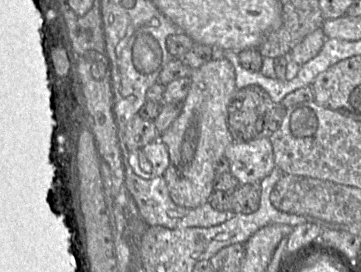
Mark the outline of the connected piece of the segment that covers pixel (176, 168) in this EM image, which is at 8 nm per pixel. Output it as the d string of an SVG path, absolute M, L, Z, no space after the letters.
M223 55L192 71L190 89L182 102L182 110L169 128L159 135L169 152L169 165L163 175L170 197L179 206L196 208L207 202L214 192L215 166L224 156L226 148L234 141L228 128L228 106L235 93L235 70L232 63Z

